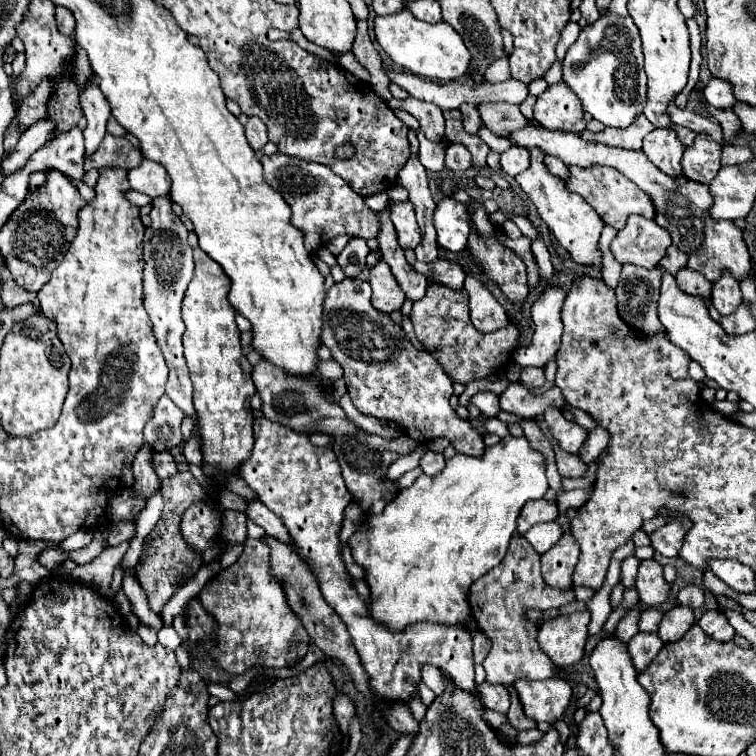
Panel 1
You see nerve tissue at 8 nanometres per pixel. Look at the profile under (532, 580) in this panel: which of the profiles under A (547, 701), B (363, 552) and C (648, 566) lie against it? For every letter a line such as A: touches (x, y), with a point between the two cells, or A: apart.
A: touches (532, 679)
B: touches (484, 574)
C: apart

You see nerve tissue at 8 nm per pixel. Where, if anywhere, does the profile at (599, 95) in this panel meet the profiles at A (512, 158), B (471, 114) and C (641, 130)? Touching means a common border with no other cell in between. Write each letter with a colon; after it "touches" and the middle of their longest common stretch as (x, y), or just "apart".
A: apart
B: apart
C: touches (627, 126)

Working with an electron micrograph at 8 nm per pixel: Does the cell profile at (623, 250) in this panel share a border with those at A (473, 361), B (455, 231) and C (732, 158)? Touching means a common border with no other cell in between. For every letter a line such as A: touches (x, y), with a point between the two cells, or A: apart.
A: apart
B: apart
C: apart

